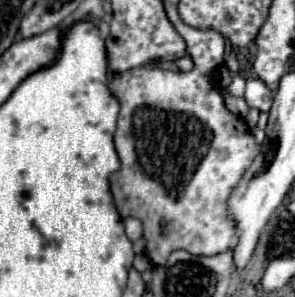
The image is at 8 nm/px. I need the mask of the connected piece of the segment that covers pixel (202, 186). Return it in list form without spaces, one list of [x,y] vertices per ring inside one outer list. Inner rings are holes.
[[[180,22],[180,34],[184,36],[186,46],[188,46],[188,54],[194,60],[194,70],[192,72],[168,72],[168,70],[160,70],[160,68],[132,68],[128,72],[116,74],[112,84],[110,84],[110,92],[120,102],[118,126],[116,126],[116,132],[114,132],[114,146],[116,146],[116,152],[120,156],[120,170],[112,172],[108,182],[110,182],[110,190],[114,194],[114,202],[116,202],[116,208],[118,208],[120,216],[134,216],[134,218],[142,220],[142,224],[144,224],[144,238],[148,240],[146,256],[152,260],[154,266],[164,266],[168,256],[170,256],[170,252],[174,252],[174,250],[186,250],[186,252],[190,252],[194,256],[214,256],[214,254],[226,252],[226,250],[230,250],[234,246],[236,234],[234,234],[234,222],[230,222],[230,218],[226,218],[226,198],[230,196],[230,190],[234,188],[234,182],[238,182],[238,178],[242,178],[242,170],[246,170],[246,166],[250,166],[250,162],[260,152],[260,144],[250,134],[250,128],[246,126],[246,122],[244,120],[240,122],[240,118],[234,116],[224,106],[224,98],[222,98],[220,90],[210,80],[210,72],[216,72],[224,64],[226,40],[216,30],[196,30],[196,28],[186,26],[184,22]],[[162,220],[166,222],[164,228],[160,224]]]

